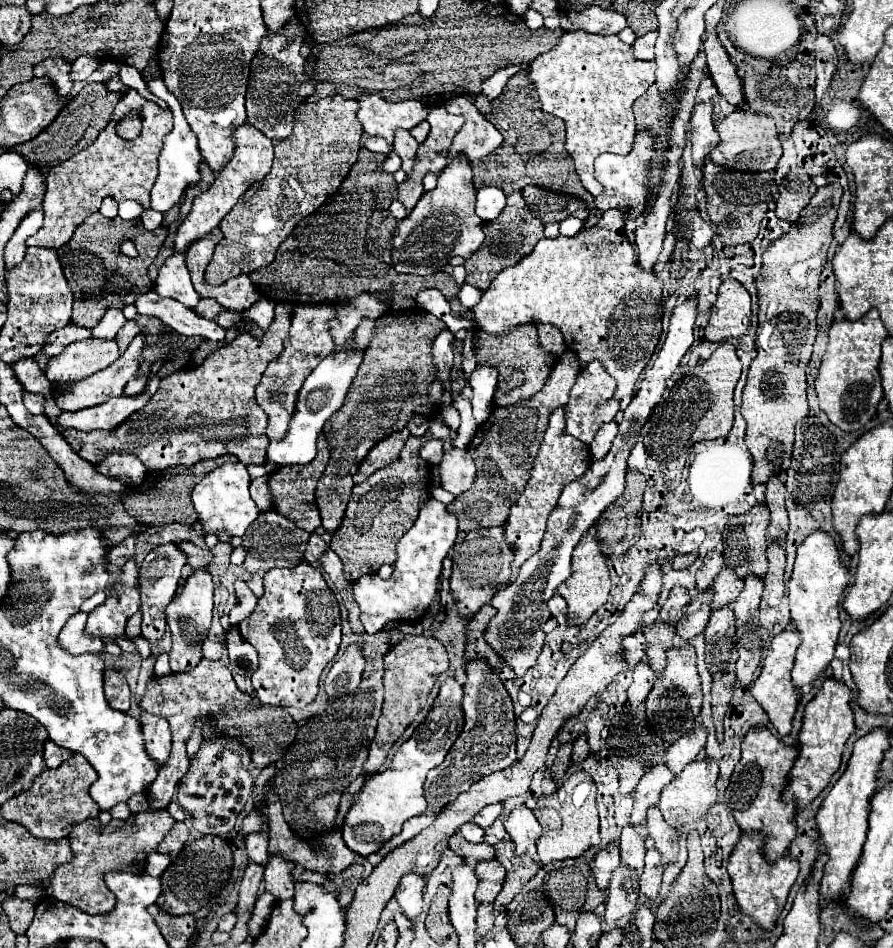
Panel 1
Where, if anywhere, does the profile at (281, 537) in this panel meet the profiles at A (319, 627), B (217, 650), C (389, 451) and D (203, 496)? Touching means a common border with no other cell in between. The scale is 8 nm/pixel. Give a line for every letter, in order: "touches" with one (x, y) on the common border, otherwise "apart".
A: touches (283, 568)
B: apart
C: apart
D: touches (250, 525)

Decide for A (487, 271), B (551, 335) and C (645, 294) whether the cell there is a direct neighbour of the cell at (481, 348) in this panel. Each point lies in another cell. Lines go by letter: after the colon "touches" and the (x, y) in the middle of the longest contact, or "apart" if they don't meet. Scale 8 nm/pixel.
A: apart
B: touches (544, 346)
C: touches (506, 331)

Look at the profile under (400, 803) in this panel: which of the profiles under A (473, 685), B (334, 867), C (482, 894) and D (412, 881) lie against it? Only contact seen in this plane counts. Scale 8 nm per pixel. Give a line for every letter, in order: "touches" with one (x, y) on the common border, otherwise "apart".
A: touches (432, 769)
B: touches (345, 842)
C: apart
D: apart

